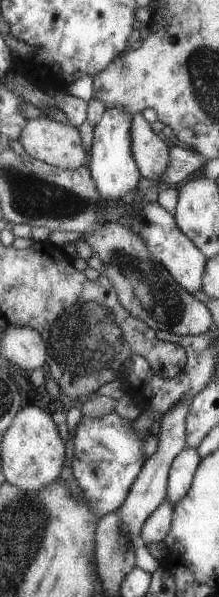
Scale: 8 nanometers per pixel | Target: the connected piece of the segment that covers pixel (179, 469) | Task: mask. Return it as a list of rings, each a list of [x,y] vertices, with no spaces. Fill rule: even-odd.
[[[184,447],[172,460],[167,475],[167,490],[165,493],[165,499],[171,506],[177,504],[187,494],[200,459],[194,448]]]

